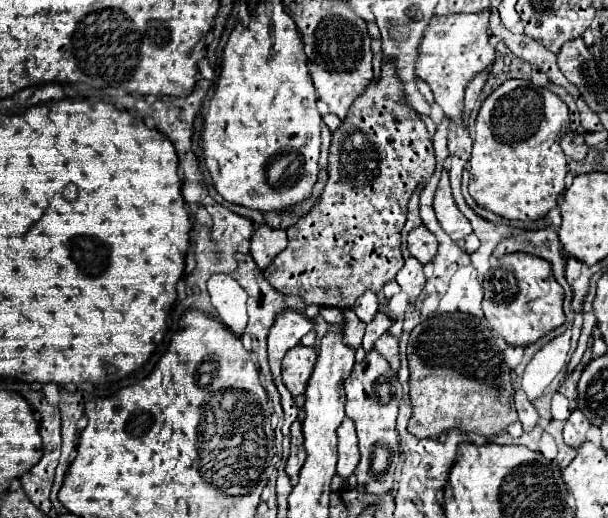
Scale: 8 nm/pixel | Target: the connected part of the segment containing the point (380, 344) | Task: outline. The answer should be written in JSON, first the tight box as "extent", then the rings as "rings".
{"extent":[375,333,399,371],"rings":[[[389,333],[383,335],[377,343],[375,343],[375,351],[379,351],[391,365],[393,371],[399,369],[399,341],[395,337],[391,337]]]}

